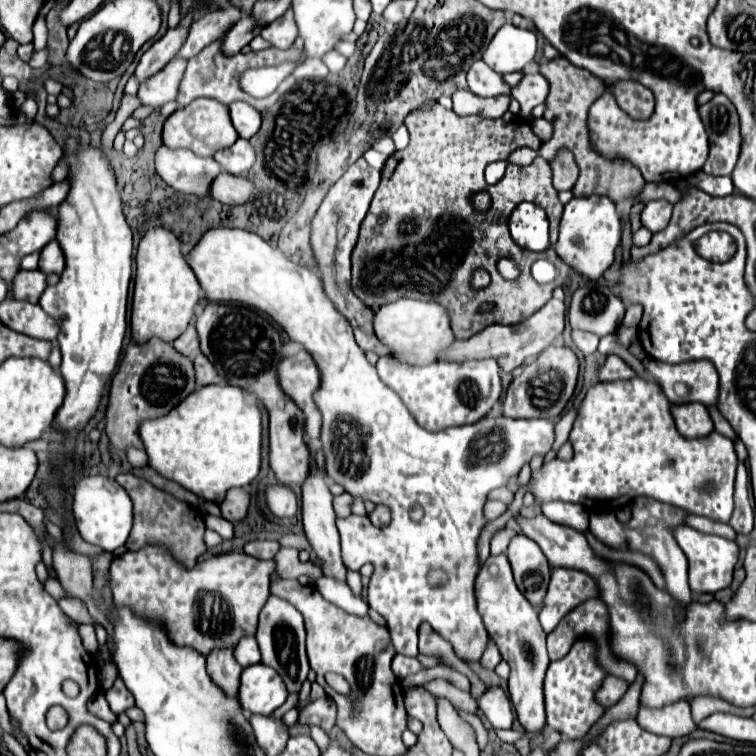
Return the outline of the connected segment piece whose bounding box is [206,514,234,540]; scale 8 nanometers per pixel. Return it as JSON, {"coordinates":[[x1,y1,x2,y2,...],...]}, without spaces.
{"coordinates":[[206,516,206,526,208,528,212,528,212,530,216,530,224,540,228,540,228,538,232,538,234,536,234,526,232,526,232,522,228,522,228,520,224,520,224,518,216,518,216,516]]}

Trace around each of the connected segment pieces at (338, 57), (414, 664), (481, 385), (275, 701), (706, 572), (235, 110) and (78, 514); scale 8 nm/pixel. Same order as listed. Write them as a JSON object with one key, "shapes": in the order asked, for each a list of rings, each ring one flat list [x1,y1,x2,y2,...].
{"shapes":[[[330,50,330,52,322,58,322,62,330,68,330,72,332,72,332,74,338,74,338,72,342,72,342,70,344,70,344,66,346,66,348,58,346,58,346,56,342,56,342,54,340,54,340,52,336,52,336,50]],[[396,654,392,660,392,670,396,676,408,676,410,670,408,668,422,668,422,664,416,658,408,658,402,654]],[[382,356,376,362,378,376,384,384,390,384,394,392,400,394,416,422,430,430,442,430,448,426,474,424,500,398,500,368,494,358,466,360,466,362,432,362,428,366,412,366,396,360,394,356]],[[252,664,242,670,238,698,242,708,252,714,272,714,286,702,288,690,274,668]],[[676,526,676,528,672,528,672,534,674,534,676,542,680,544,680,548,684,550,684,554,690,562,690,590,692,592,714,594,714,592,730,586,734,572,734,562,738,560,736,542,726,540,722,536,714,536,714,534,702,534,694,528,688,528,688,526]],[[232,102,230,104,230,118,240,134,240,138,252,138,260,130,260,112,254,110,246,102]],[[82,476,74,486,74,518,80,536,86,542,104,548,106,552,114,552,128,540,132,528,132,500,126,490,112,478]]]}

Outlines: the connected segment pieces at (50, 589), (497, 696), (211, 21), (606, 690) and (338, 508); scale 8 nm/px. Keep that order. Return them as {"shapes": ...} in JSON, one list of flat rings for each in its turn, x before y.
{"shapes":[[[49,576,47,578,44,589,56,600,59,600,60,598,64,598,66,596,65,590,62,588,59,580,53,576]],[[490,688,482,694,482,700,478,700,484,716,492,724,492,728,512,728,512,704,508,700,508,694,502,688]],[[224,6,218,10,212,10,208,14,204,14,202,18,192,22,192,28,188,32,186,42,182,44,182,48,176,52,174,58,192,58,196,56,204,46,212,44,214,40,218,40,222,36,222,32,232,26,234,22,240,20,240,10,236,6]],[[608,676,608,680,604,680,602,688,596,692,596,698,598,698,600,704,614,706,624,696,626,690,628,690,626,680,620,680,618,676]],[[342,494,342,496,334,496,334,512,338,518,346,518,350,514,350,504,352,504,352,496,350,494]]]}

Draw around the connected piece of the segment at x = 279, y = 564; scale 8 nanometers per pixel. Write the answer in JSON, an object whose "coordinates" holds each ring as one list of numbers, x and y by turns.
{"coordinates":[[280,548,278,554,274,556,276,570,280,578,298,578,298,576,308,576,310,584,316,584,316,580,322,576,322,568,308,560,300,562,298,560,298,550,296,548]]}

